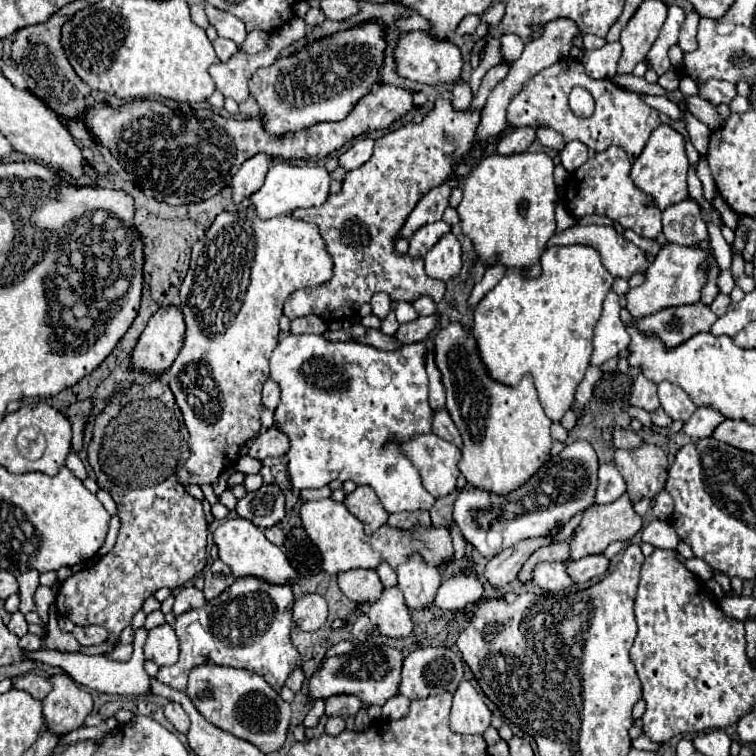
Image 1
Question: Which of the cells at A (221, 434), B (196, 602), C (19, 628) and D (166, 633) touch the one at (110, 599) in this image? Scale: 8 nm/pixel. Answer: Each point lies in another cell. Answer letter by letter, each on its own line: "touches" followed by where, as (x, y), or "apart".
A: touches (182, 418)
B: touches (183, 585)
C: apart
D: apart

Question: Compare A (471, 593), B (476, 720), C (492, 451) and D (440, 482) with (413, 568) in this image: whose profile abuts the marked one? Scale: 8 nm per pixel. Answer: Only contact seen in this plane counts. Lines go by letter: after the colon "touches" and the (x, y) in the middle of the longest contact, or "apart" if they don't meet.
A: touches (437, 591)
B: apart
C: apart
D: apart

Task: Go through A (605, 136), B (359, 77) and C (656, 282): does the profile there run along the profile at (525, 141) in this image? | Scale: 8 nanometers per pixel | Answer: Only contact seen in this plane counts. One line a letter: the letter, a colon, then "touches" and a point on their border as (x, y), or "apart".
A: touches (525, 126)
B: apart
C: apart

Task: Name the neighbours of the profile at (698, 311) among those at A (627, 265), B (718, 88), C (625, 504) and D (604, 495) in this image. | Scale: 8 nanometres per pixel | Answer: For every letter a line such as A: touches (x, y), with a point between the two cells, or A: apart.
A: apart
B: apart
C: apart
D: apart

